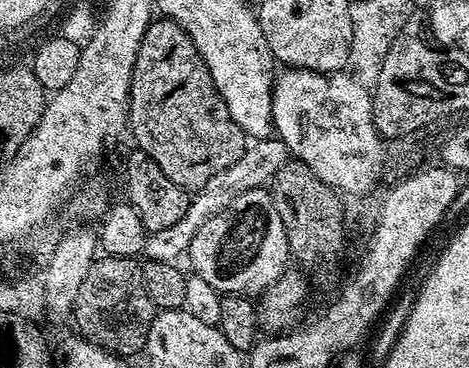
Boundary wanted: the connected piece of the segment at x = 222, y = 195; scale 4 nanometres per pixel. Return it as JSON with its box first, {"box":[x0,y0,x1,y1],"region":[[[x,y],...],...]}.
{"box":[143,137,291,263],"region":[[[267,137],[251,142],[246,151],[241,155],[235,165],[215,176],[204,185],[201,190],[191,196],[188,209],[185,210],[180,221],[168,225],[167,229],[151,232],[146,239],[143,254],[146,259],[164,261],[165,263],[177,262],[189,250],[192,238],[199,231],[200,226],[207,223],[216,213],[232,203],[239,195],[248,191],[255,191],[267,186],[274,179],[284,164],[291,160],[290,149],[286,143],[277,137]]]}

